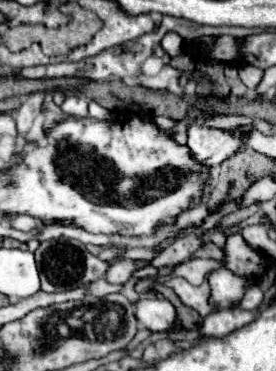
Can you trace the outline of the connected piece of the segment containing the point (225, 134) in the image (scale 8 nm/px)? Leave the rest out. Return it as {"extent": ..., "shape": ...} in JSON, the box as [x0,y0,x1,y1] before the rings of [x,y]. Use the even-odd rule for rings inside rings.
{"extent":[188,120,254,168],"shape":[[[196,120],[188,126],[188,146],[202,158],[202,162],[210,162],[210,168],[220,168],[220,164],[232,158],[246,146],[246,140],[252,136],[254,126],[236,126],[230,130],[210,128],[204,120]]]}

